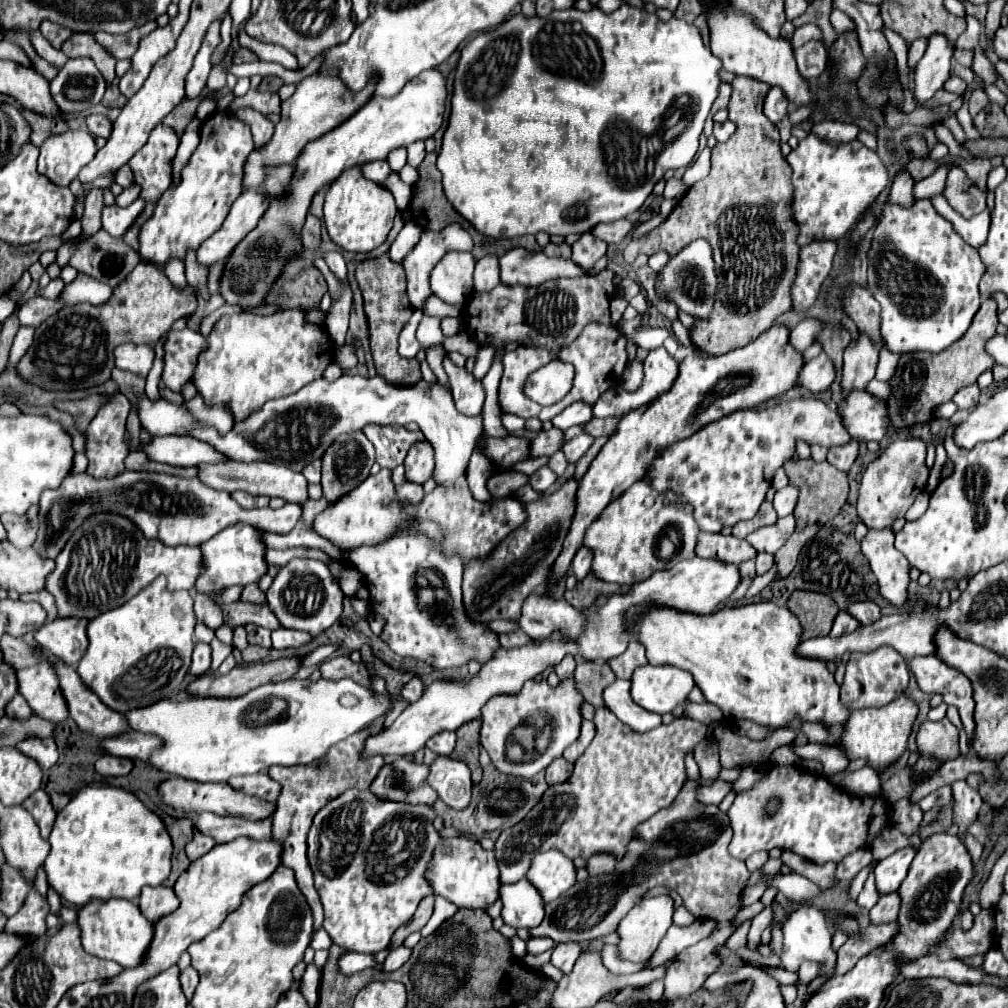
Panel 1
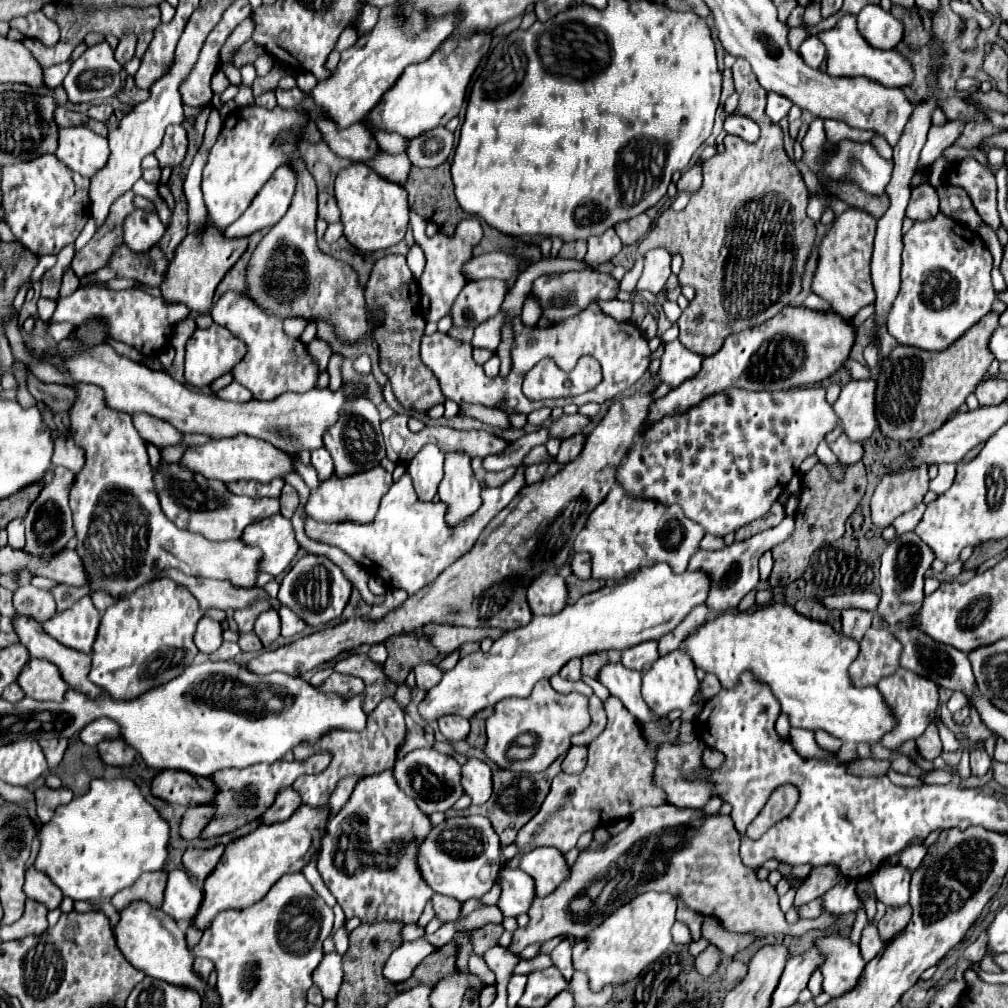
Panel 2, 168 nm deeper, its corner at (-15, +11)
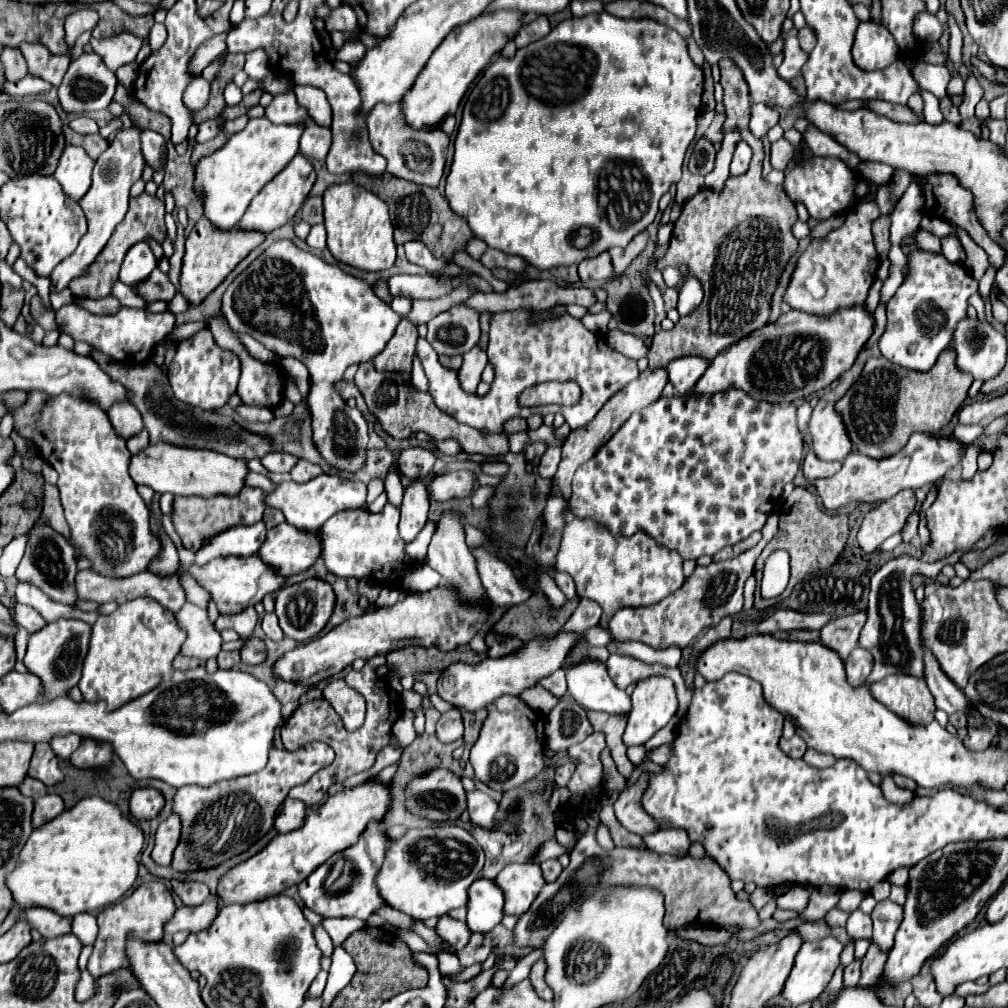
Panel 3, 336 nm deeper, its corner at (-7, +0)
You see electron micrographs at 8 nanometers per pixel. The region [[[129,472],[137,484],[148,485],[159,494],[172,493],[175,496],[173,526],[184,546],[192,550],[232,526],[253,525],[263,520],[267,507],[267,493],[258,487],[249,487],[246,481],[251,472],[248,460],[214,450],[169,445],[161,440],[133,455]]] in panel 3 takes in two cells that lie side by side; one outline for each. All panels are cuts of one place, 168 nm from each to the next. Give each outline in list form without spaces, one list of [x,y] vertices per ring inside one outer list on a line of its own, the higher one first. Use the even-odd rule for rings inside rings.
[[[168,442],[149,444],[148,447],[133,455],[129,472],[137,484],[148,485],[159,494],[172,493],[173,496],[216,495],[234,496],[247,486],[246,477],[251,472],[248,460],[229,457],[210,449],[197,447],[180,447]]]
[[[244,486],[240,493],[234,496],[216,495],[214,497],[202,496],[175,496],[173,526],[180,535],[185,547],[197,550],[205,540],[216,533],[221,533],[235,525],[253,525],[263,520],[266,510],[265,498],[267,493],[258,487]]]

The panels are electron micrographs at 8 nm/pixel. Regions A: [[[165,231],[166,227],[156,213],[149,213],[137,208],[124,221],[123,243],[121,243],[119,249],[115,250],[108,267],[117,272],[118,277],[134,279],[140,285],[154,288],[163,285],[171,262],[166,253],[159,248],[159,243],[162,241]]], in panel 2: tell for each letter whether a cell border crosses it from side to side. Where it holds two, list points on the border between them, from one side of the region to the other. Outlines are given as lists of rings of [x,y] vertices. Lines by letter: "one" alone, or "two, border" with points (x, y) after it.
A: two, border (123, 243), (133, 252), (139, 253), (144, 253), (152, 247), (158, 246)

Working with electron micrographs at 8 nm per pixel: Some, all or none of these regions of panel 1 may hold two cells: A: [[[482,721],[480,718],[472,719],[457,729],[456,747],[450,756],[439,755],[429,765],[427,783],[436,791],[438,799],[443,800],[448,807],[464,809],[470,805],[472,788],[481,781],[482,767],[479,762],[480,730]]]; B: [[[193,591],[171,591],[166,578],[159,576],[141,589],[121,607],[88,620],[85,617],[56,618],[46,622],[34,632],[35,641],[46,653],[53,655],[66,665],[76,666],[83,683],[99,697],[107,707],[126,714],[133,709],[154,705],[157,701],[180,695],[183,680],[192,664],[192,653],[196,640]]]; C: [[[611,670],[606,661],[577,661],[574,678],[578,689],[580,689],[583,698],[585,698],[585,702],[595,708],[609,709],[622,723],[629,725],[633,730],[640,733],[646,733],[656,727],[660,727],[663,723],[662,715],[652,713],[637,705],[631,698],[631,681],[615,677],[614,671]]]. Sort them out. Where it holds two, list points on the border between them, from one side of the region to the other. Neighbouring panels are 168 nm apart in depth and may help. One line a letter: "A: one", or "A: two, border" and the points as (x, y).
A: two, border (449, 756), (464, 762), (470, 771), (471, 781), (474, 784)
B: two, border (89, 620), (86, 625), (87, 648), (76, 665)
C: two, border (617, 677), (603, 692), (603, 700), (606, 707)

